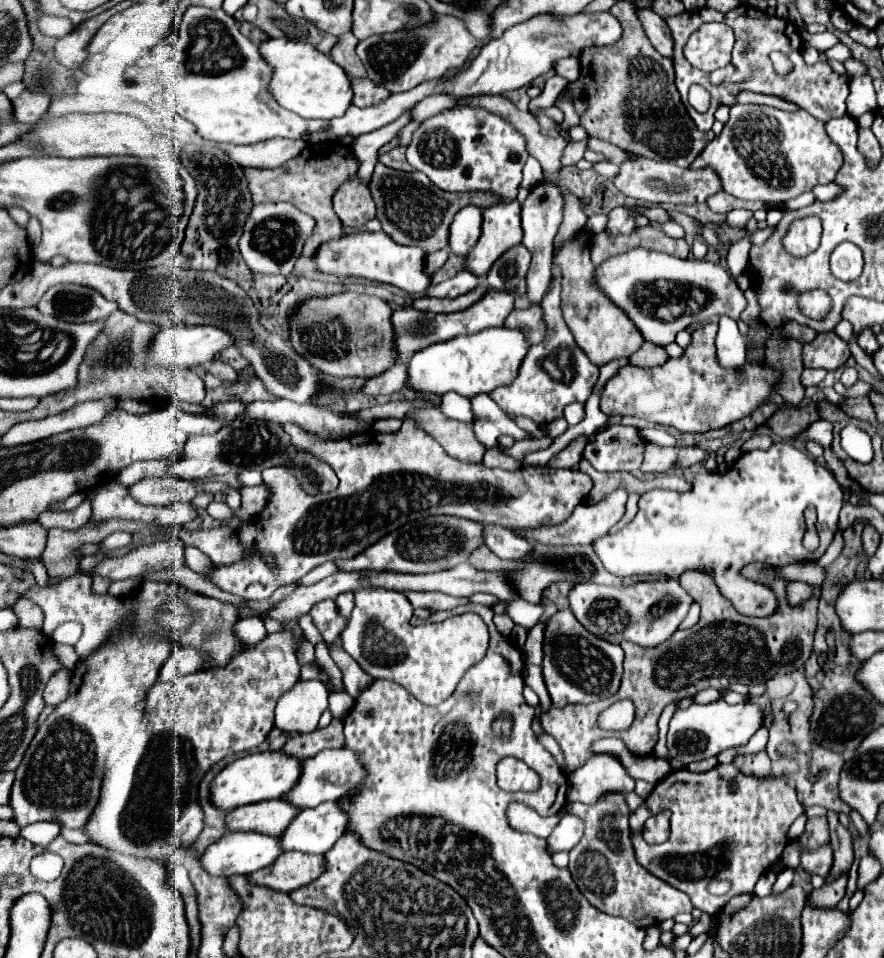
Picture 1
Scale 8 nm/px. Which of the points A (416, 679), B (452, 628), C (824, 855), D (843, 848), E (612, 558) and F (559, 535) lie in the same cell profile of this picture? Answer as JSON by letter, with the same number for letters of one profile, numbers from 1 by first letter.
{"A":1,"B":1,"C":2,"D":3,"E":4,"F":5}

